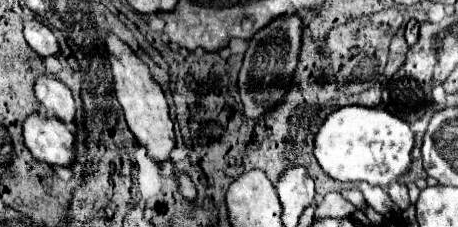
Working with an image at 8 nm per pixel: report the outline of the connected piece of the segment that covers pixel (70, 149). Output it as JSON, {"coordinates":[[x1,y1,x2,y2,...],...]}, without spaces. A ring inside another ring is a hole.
{"coordinates":[[30,114,24,120,24,144,36,160,68,168,76,162,76,138,58,118]]}

